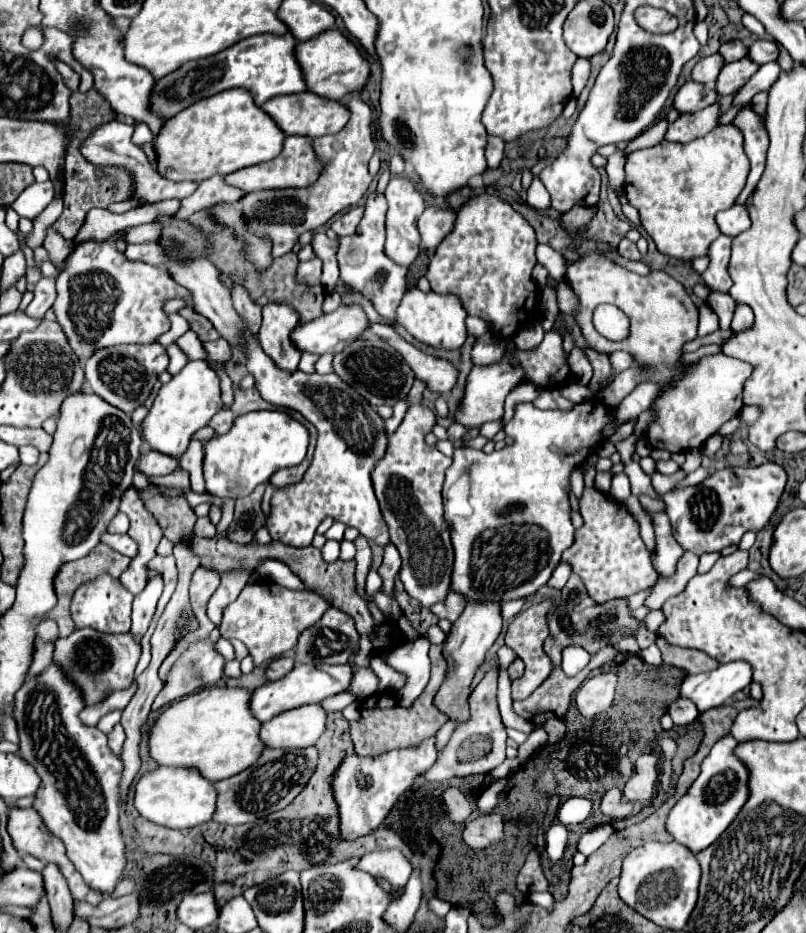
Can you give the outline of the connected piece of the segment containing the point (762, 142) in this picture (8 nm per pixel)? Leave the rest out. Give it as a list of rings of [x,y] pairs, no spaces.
[[[751,105],[743,107],[737,113],[737,117],[733,119],[733,125],[741,127],[741,133],[745,137],[745,153],[751,161],[751,173],[747,177],[747,183],[745,183],[741,195],[735,201],[735,203],[743,205],[749,199],[749,195],[753,193],[753,189],[765,169],[765,149],[769,147],[769,135],[765,129],[765,117],[755,113]]]

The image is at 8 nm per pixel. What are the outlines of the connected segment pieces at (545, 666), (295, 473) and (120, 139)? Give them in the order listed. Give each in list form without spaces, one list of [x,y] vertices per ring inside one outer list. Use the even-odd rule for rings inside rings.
[[[545,599],[545,601],[537,603],[537,605],[531,605],[529,609],[521,611],[509,623],[509,629],[507,629],[507,635],[505,635],[505,643],[525,661],[525,675],[519,677],[517,681],[513,681],[513,693],[511,693],[513,701],[521,701],[521,699],[529,697],[549,677],[549,673],[553,671],[553,663],[549,661],[547,653],[543,651],[543,643],[545,643],[545,639],[549,635],[549,623],[547,621],[549,621],[549,613],[553,611],[553,607],[555,607],[555,601],[553,599]]]
[[[280,408],[280,410],[284,411],[300,423],[303,423],[310,434],[307,457],[303,459],[303,463],[295,465],[295,467],[289,467],[289,469],[281,469],[281,473],[273,473],[273,477],[271,477],[271,483],[273,483],[273,485],[277,485],[277,487],[285,487],[285,485],[295,485],[295,483],[297,483],[297,481],[301,481],[301,477],[305,475],[305,469],[307,469],[307,467],[311,465],[311,461],[313,461],[313,453],[315,453],[318,433],[316,428],[299,412],[284,408]]]
[[[113,121],[113,123],[107,123],[107,125],[99,127],[87,139],[87,143],[84,143],[81,147],[81,153],[93,165],[123,165],[133,175],[135,199],[125,201],[125,203],[115,203],[115,205],[109,207],[109,211],[123,213],[123,211],[129,211],[131,207],[137,207],[141,203],[157,203],[157,201],[163,201],[163,199],[185,199],[185,197],[189,197],[197,189],[197,183],[193,183],[193,181],[169,181],[169,179],[161,179],[161,173],[157,173],[155,165],[151,165],[147,161],[145,153],[131,141],[131,137],[133,137],[133,127],[131,125],[121,123],[121,121]],[[137,199],[143,199],[143,201],[137,201]]]

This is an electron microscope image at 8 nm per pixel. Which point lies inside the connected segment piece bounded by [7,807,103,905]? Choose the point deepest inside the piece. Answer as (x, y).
(30, 837)

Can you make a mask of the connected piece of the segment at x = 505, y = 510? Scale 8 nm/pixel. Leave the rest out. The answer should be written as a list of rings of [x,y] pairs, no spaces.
[[[587,399],[583,403],[573,405],[569,411],[541,411],[533,407],[531,403],[519,403],[515,409],[515,417],[505,425],[505,433],[513,439],[513,445],[507,445],[501,451],[493,451],[485,455],[483,451],[475,449],[455,449],[453,453],[453,465],[447,469],[445,485],[443,485],[443,503],[445,503],[445,521],[449,523],[453,551],[455,551],[455,563],[451,573],[451,591],[461,593],[467,601],[513,601],[513,599],[527,599],[533,597],[541,587],[547,585],[551,579],[555,567],[561,561],[561,553],[569,549],[575,541],[575,529],[571,523],[571,503],[569,503],[569,491],[571,491],[571,473],[585,463],[585,459],[603,443],[605,427],[615,423],[615,407],[607,407],[605,403],[597,403],[597,399]]]

